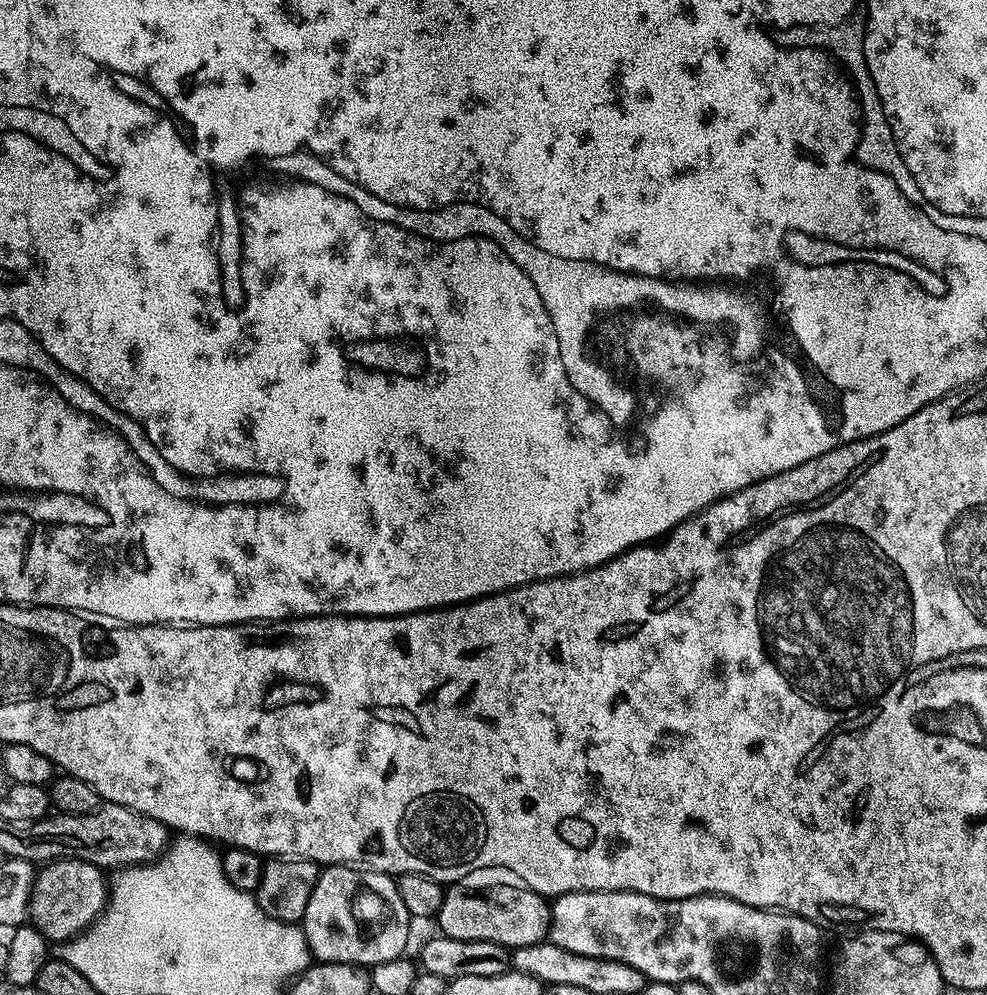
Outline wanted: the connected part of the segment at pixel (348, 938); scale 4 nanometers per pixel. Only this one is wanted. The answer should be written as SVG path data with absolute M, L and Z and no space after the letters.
M329 864L317 875L302 921L304 939L317 961L383 966L405 955L410 917L389 873L367 866Z

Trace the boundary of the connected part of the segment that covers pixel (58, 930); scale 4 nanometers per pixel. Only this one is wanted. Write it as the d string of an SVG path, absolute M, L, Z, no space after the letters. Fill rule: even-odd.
M75 858L54 860L44 868L39 871L32 892L31 921L50 942L63 942L87 932L110 900L109 885L104 885L105 873L96 864Z

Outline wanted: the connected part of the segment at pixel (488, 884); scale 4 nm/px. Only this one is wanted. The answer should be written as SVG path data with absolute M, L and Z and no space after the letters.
M475 868L468 876L461 876L444 888L444 896L434 913L434 920L440 923L439 931L459 940L485 940L502 944L505 948L521 948L539 944L547 935L548 908L541 901L541 895L524 881L523 876L510 868Z

